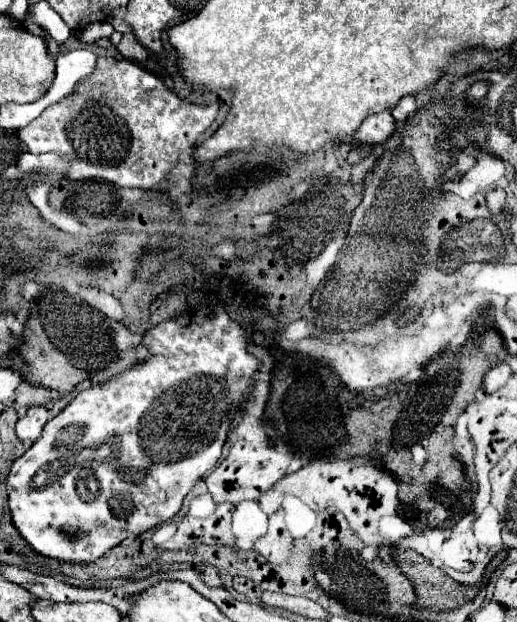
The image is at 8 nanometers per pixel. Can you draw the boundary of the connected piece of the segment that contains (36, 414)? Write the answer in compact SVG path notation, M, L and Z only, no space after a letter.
M29 407L25 417L17 421L17 437L27 443L37 441L49 419L51 419L51 411L47 407Z

